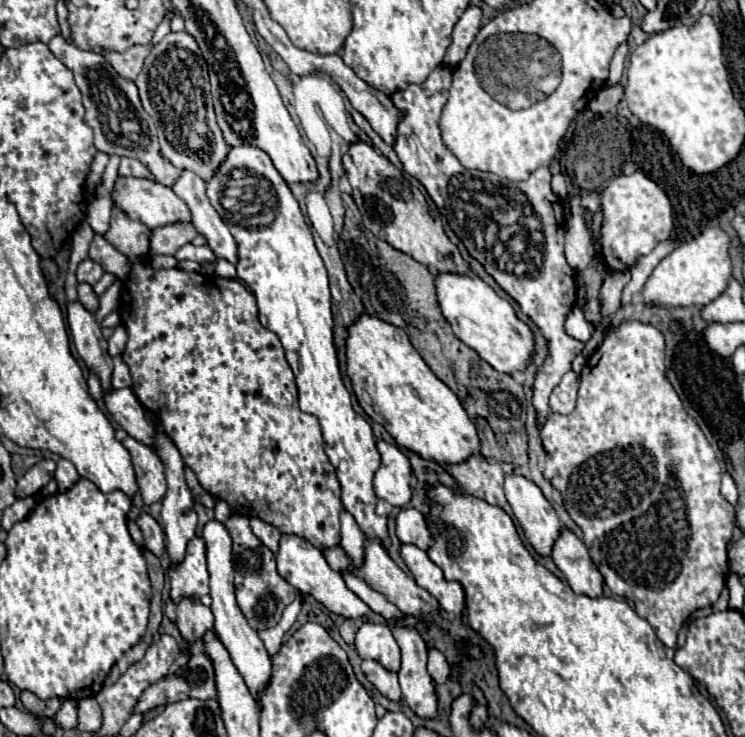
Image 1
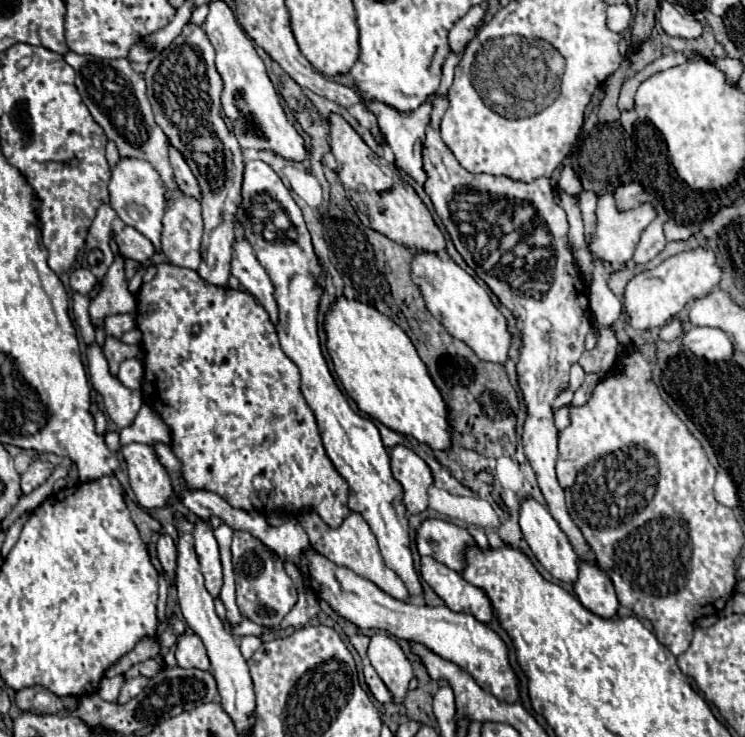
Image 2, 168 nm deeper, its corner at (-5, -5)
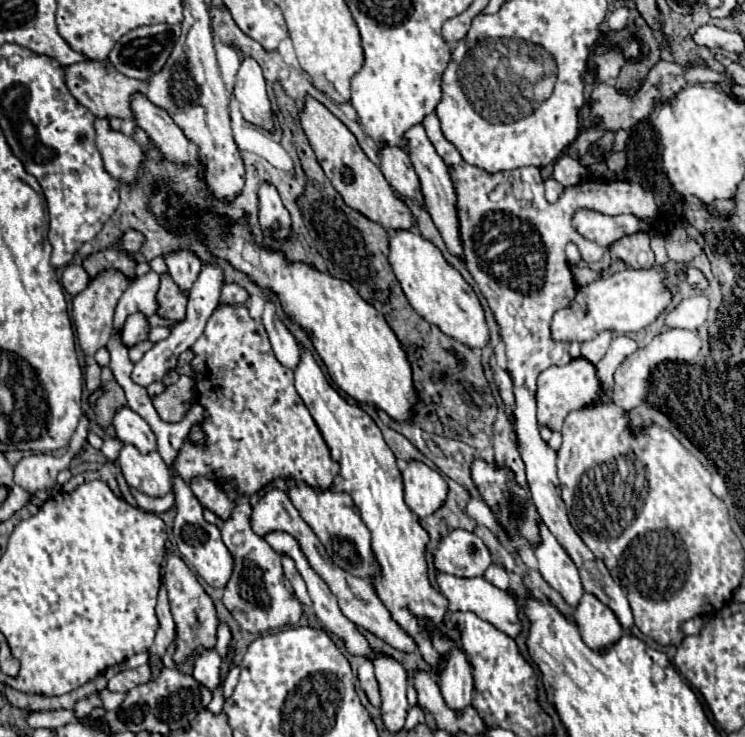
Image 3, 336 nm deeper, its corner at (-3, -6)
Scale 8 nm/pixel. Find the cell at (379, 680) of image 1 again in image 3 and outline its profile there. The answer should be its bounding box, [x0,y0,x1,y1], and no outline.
[359,660,381,706]

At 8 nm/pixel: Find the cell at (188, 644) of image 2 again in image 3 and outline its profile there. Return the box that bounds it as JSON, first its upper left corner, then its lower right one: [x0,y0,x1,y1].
[193,650,221,690]

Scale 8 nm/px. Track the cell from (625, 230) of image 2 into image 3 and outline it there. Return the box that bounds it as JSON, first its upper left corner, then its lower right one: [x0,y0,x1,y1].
[423,114,659,630]

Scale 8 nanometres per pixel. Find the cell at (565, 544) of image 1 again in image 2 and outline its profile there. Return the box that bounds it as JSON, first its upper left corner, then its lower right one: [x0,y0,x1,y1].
[575,565,619,619]

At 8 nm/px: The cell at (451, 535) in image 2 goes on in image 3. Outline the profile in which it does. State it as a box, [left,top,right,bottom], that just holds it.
[435,530,491,576]

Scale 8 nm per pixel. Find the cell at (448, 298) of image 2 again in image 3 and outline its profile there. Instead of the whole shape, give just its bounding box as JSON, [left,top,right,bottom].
[389,230,489,348]

